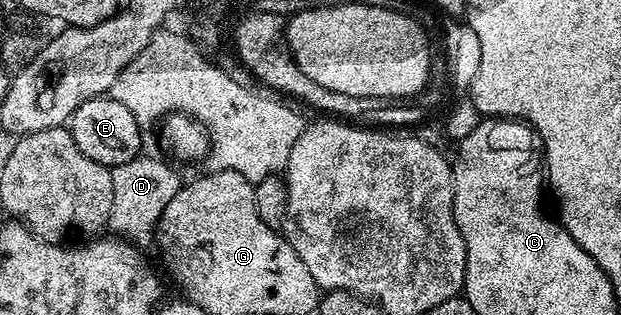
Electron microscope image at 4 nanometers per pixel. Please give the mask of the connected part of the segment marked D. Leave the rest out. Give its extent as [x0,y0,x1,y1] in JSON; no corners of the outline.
[108,156,184,247]

